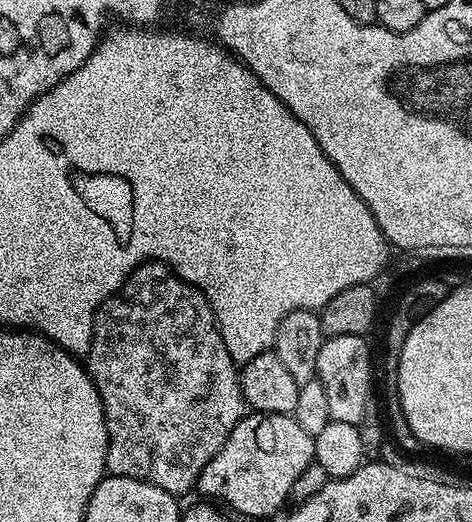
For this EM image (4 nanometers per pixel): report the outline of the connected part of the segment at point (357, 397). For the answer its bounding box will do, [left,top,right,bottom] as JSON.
[315,334,371,426]

